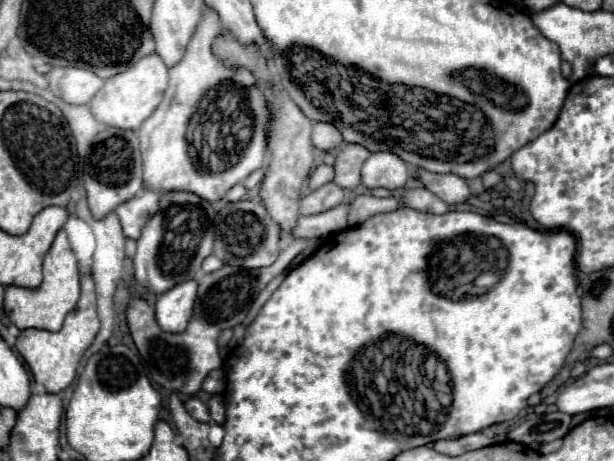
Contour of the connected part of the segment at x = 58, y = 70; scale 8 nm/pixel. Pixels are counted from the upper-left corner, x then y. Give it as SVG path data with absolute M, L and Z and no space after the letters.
M53 67L45 77L53 95L71 105L89 103L91 97L103 87L103 79L79 67Z

